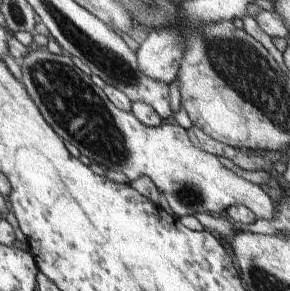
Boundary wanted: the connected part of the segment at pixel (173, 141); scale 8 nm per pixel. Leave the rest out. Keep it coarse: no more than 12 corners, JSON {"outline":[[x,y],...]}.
{"outline":[[71,59],[17,60],[47,124],[130,183],[149,177],[178,217],[273,202],[191,142],[148,127]]}

